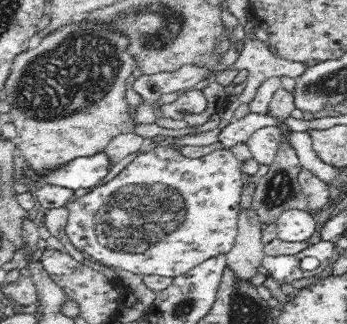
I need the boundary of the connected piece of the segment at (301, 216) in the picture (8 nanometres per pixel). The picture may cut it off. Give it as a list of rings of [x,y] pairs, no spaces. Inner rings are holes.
[[[309,209],[285,210],[276,220],[277,238],[284,242],[304,242],[316,231],[316,221]]]

